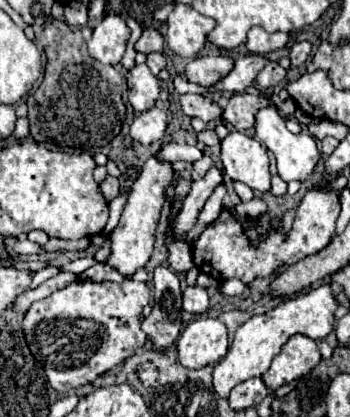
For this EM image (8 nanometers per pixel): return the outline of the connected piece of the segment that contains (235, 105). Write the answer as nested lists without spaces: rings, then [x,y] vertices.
[[[252,92],[234,94],[230,98],[226,110],[222,112],[222,120],[228,122],[230,126],[234,126],[238,132],[244,132],[254,126],[254,114],[268,104],[270,104],[270,100],[260,94],[252,94]]]

